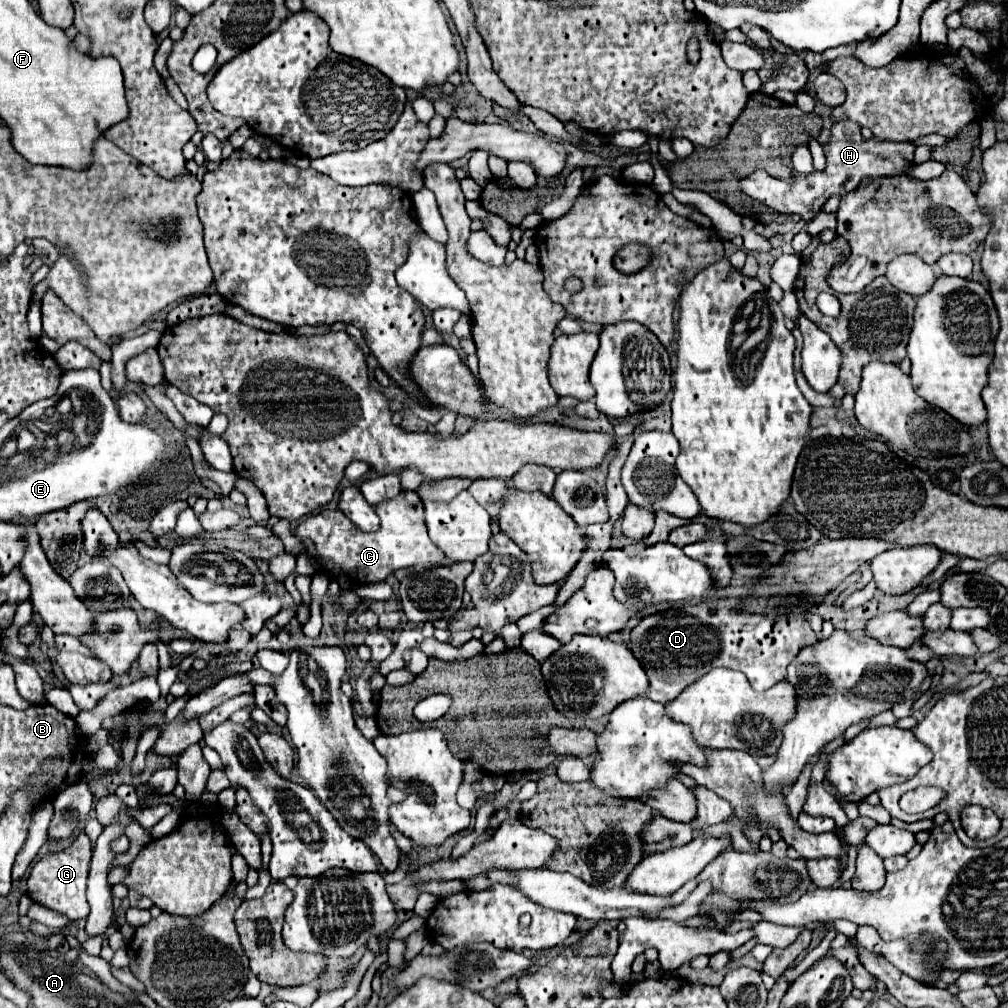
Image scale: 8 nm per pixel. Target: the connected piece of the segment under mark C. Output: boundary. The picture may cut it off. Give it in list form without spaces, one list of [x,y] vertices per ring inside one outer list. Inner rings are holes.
[[[403,490],[395,498],[375,506],[375,512],[381,518],[381,528],[375,532],[359,530],[339,510],[323,510],[317,516],[305,518],[299,524],[295,538],[299,542],[303,538],[311,538],[323,562],[327,566],[335,564],[343,568],[343,572],[351,578],[353,584],[381,582],[399,568],[415,568],[415,566],[423,568],[429,564],[431,566],[443,564],[445,554],[431,542],[427,534],[427,526],[423,520],[423,502],[415,492]]]

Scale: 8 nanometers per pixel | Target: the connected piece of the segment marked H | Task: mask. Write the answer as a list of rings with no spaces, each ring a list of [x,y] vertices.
[[[841,120],[831,130],[831,144],[827,144],[827,168],[825,172],[813,172],[813,174],[799,174],[791,180],[779,180],[769,176],[765,170],[753,172],[749,178],[741,180],[741,188],[751,198],[767,204],[773,210],[781,210],[785,214],[799,214],[803,220],[811,222],[821,206],[833,196],[833,194],[845,194],[857,188],[861,178],[865,176],[895,176],[901,170],[907,170],[913,166],[913,150],[915,146],[911,142],[889,142],[879,138],[865,140],[861,136],[861,126],[851,120]]]

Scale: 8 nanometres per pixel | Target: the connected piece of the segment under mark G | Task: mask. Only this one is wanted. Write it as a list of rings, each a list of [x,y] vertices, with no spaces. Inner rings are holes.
[[[81,832],[73,846],[63,850],[61,854],[47,854],[43,860],[39,860],[27,880],[29,886],[29,898],[45,908],[51,908],[55,912],[65,914],[69,920],[81,920],[89,914],[89,904],[85,898],[87,888],[87,870],[89,870],[89,858],[91,858],[91,844],[85,832]]]

